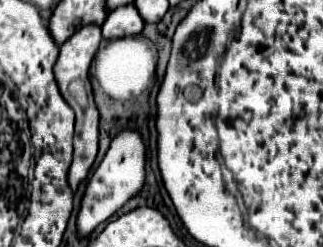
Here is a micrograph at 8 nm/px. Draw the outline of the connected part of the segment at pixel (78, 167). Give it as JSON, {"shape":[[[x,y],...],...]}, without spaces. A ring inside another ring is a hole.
{"shape":[[[84,26],[82,30],[78,30],[72,38],[68,38],[62,46],[60,46],[60,56],[56,60],[54,66],[54,78],[58,82],[58,88],[62,92],[62,98],[70,104],[70,108],[76,114],[76,134],[74,134],[74,162],[70,166],[68,172],[68,184],[70,188],[76,192],[80,182],[88,178],[88,172],[96,160],[98,154],[98,110],[94,104],[94,94],[92,94],[92,84],[90,84],[90,64],[98,52],[100,46],[100,26]]]}

